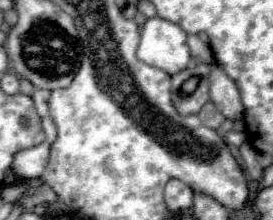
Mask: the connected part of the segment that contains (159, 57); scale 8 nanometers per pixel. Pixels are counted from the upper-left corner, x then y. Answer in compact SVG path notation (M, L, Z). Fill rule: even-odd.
M159 16L149 18L143 24L137 58L149 66L165 70L171 76L185 70L191 60L187 32L179 24Z

